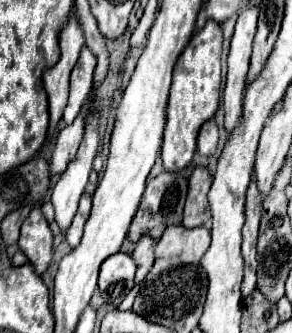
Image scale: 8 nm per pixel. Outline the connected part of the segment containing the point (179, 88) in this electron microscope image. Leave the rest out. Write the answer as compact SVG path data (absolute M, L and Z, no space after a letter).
M206 20L204 28L196 32L174 66L174 80L170 88L170 100L166 108L166 130L162 142L162 162L168 172L186 168L196 152L196 136L204 122L208 122L220 98L220 54L222 54L222 30L214 20Z

